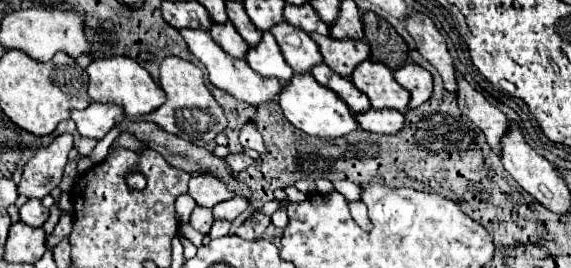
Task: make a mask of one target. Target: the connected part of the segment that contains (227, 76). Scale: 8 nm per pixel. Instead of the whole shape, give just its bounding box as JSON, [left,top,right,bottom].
[180,29,284,105]

